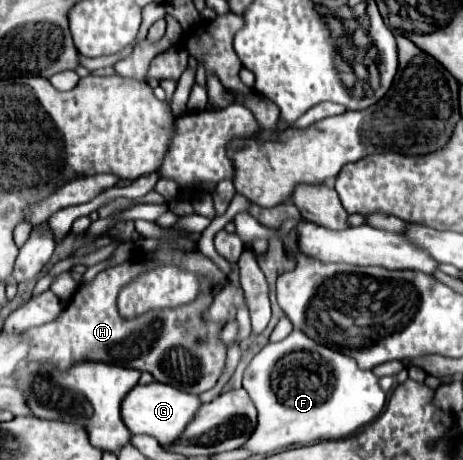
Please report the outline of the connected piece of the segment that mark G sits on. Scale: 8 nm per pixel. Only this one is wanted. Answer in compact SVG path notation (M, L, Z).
M152 382L146 386L138 384L122 400L122 420L132 434L148 434L154 436L160 444L170 444L184 432L186 424L194 418L200 404L202 402L198 400L198 396L176 390L162 382Z

